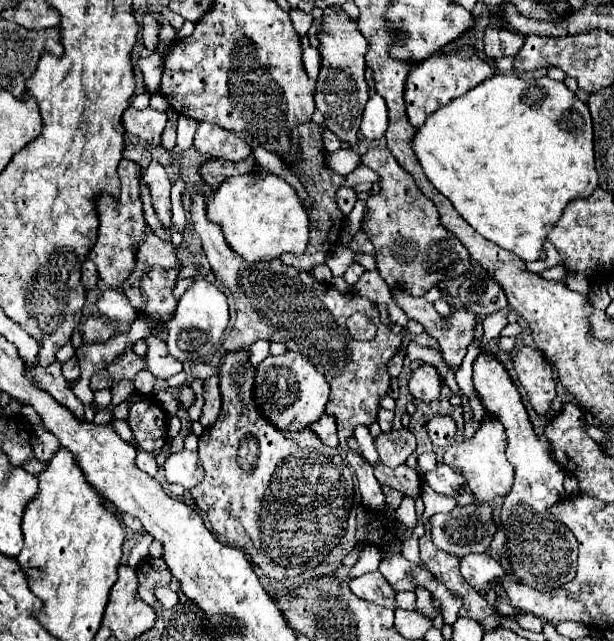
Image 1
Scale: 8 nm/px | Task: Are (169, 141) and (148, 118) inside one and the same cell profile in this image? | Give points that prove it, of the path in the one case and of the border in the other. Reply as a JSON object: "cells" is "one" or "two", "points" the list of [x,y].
{"cells":"two","points":[[161,146],[161,136],[164,132],[166,123],[168,122],[167,112]]}

